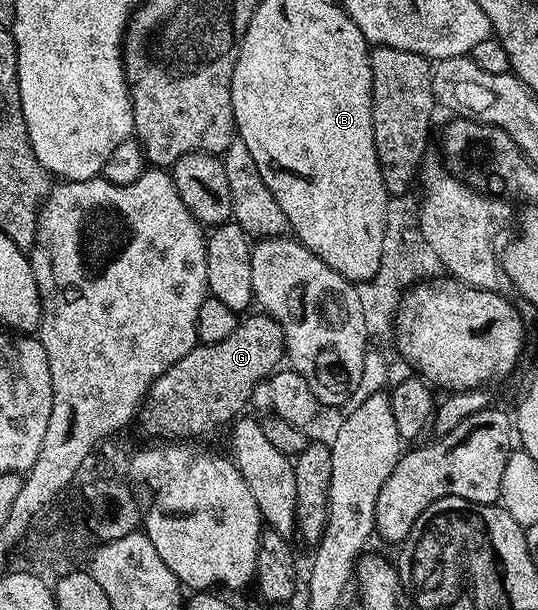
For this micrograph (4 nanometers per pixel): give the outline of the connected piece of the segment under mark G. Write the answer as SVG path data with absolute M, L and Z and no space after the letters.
M248 313L246 315L248 318L244 317L239 321L237 328L233 328L233 332L229 332L229 336L225 336L225 340L196 344L188 354L181 356L181 360L177 360L177 364L170 366L151 385L151 391L141 406L143 426L149 433L160 434L161 437L167 438L163 440L191 440L187 438L207 434L210 430L217 429L218 426L225 425L224 427L226 427L232 419L244 413L243 405L250 400L251 393L259 386L259 381L269 379L276 370L280 369L285 358L283 329L268 314L254 313Z

